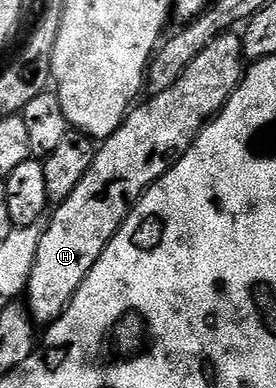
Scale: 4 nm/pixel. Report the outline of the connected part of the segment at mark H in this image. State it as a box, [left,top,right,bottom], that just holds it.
[26,30,245,325]

